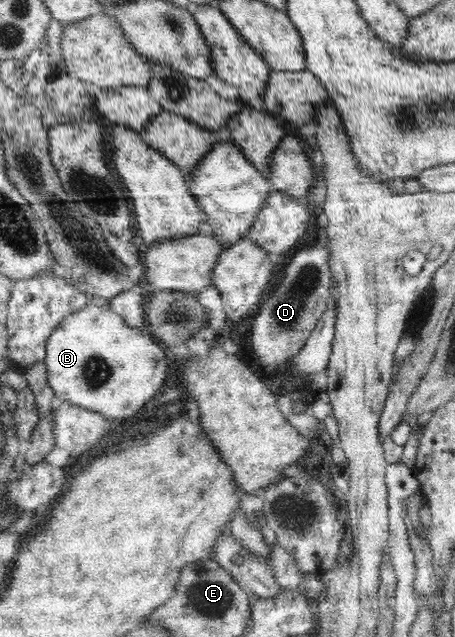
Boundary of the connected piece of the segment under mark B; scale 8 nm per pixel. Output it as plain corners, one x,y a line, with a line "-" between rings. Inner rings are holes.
106,303
100,306
88,304
85,309
68,315
66,319
62,319
60,327
56,327
56,329
52,331
52,335
48,337
48,341
46,341
46,359
44,359
43,363
44,366
46,366
46,372
48,372
48,384
52,386
57,401
67,401
72,405
102,414
105,418
114,418
121,421
122,419
126,419
126,417
136,415
154,395
159,393
160,389
162,389
162,385
164,385
164,381
166,381
166,375
168,375
168,371
170,371
168,359
164,352
164,345
157,342
152,335
142,334
134,325
129,326
124,321
124,318
112,311

